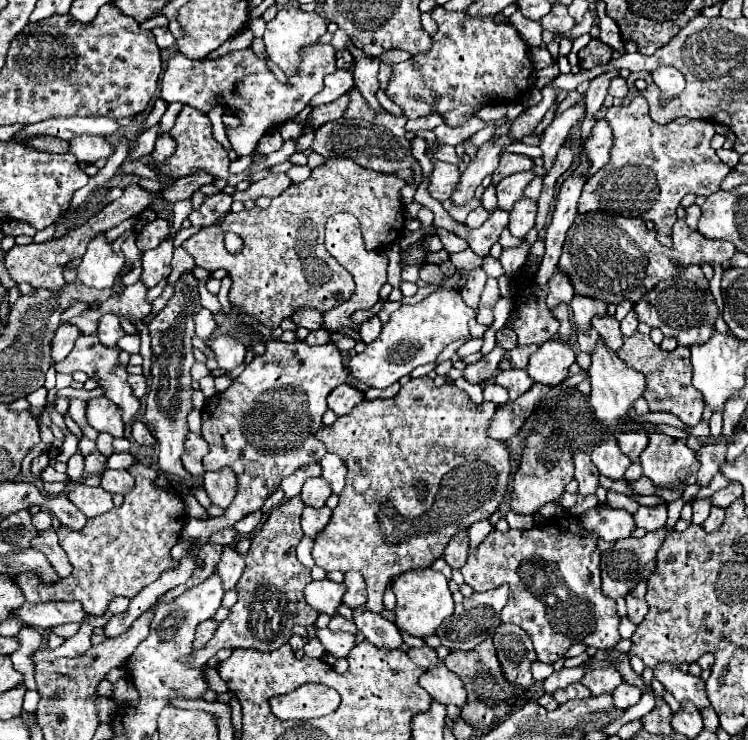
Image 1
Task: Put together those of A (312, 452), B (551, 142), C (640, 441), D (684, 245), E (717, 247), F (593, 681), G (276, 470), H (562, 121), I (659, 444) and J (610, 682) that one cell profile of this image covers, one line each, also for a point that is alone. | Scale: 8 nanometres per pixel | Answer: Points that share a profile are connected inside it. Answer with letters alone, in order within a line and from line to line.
A G
B H
C
D E
F J
I

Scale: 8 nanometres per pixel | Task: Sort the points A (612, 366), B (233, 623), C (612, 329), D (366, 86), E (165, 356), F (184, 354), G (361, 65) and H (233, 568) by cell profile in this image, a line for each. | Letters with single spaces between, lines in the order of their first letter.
A
B
C
D G
E F
H

